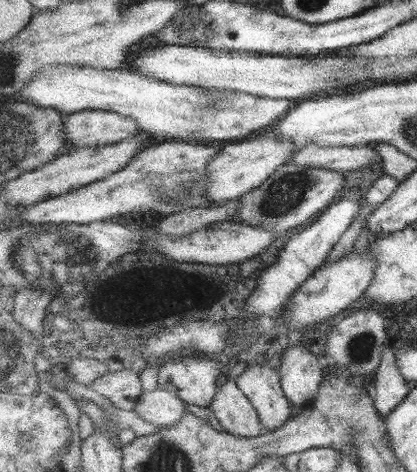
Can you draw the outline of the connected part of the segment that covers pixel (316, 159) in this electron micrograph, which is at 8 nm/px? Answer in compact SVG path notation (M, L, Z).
M310 144L300 148L288 164L306 168L332 169L334 172L368 172L370 166L383 162L375 149L364 146L318 146Z

